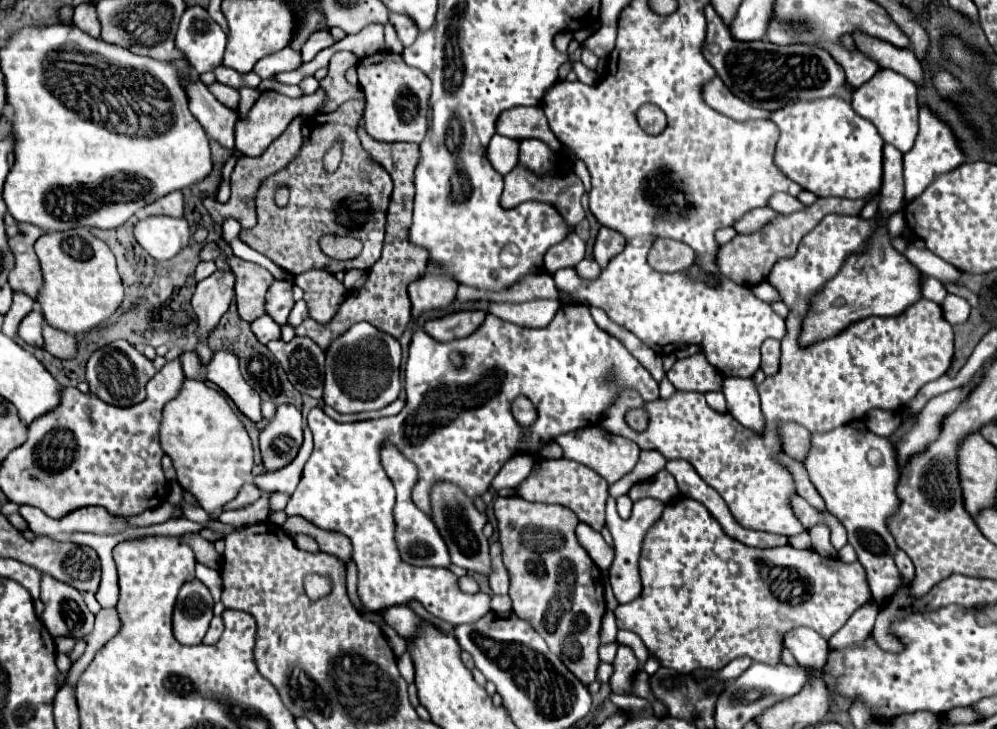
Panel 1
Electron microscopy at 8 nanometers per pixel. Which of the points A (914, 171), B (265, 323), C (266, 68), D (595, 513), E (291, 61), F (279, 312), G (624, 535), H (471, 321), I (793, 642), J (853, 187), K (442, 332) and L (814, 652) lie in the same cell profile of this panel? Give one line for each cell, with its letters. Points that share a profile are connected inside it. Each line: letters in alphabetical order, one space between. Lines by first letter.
A
B
C E
D
F
G
H K
I L
J

